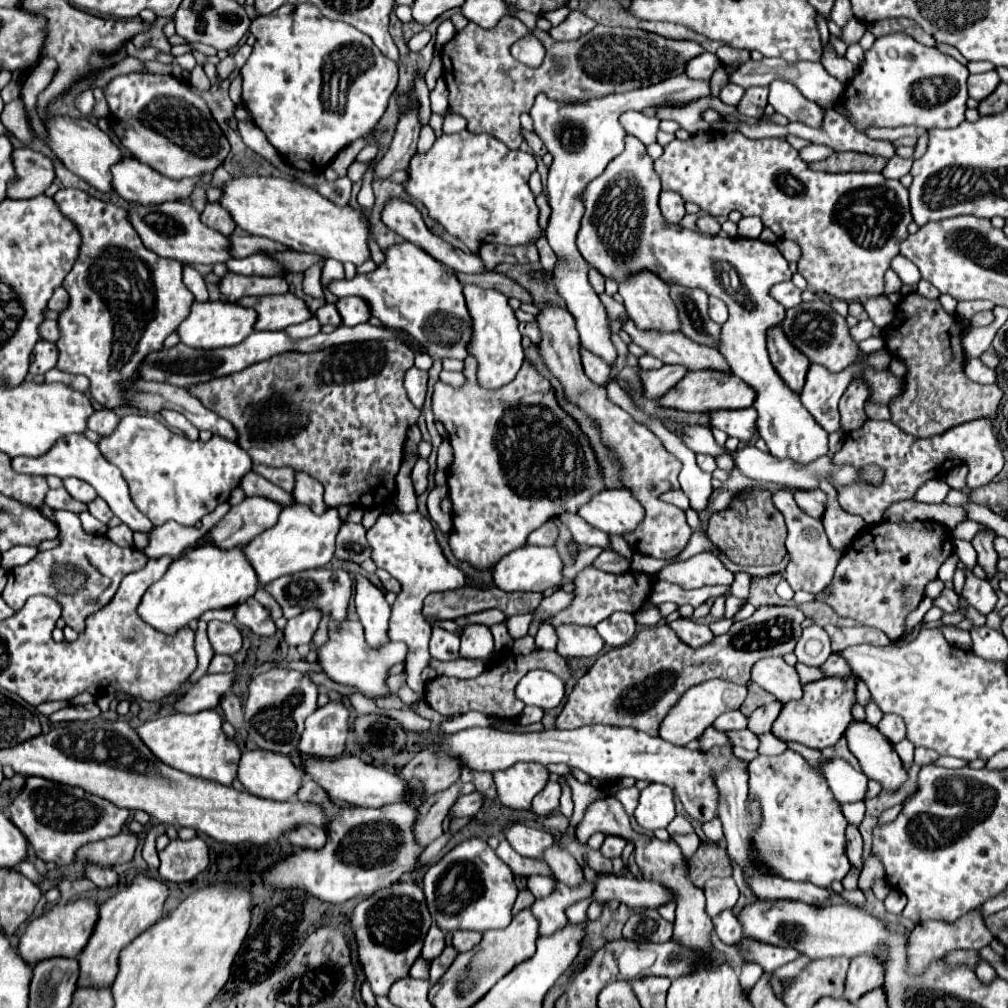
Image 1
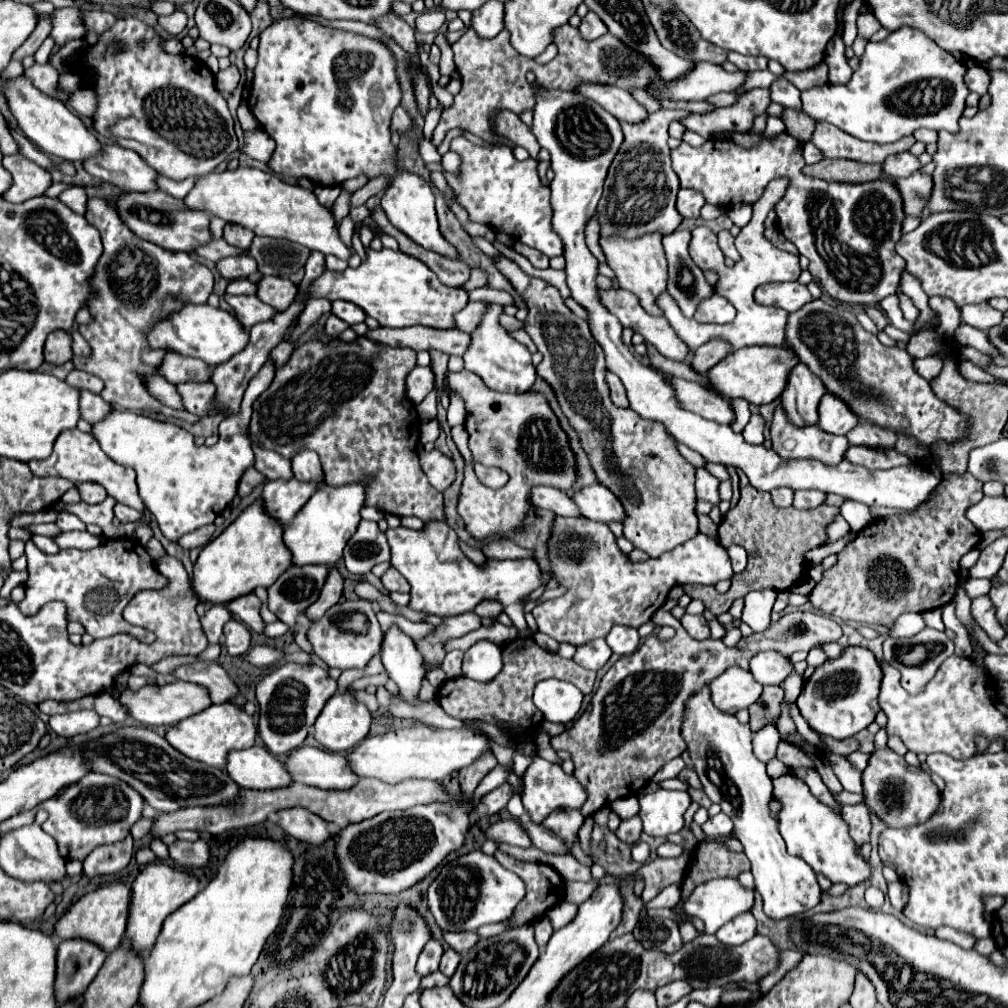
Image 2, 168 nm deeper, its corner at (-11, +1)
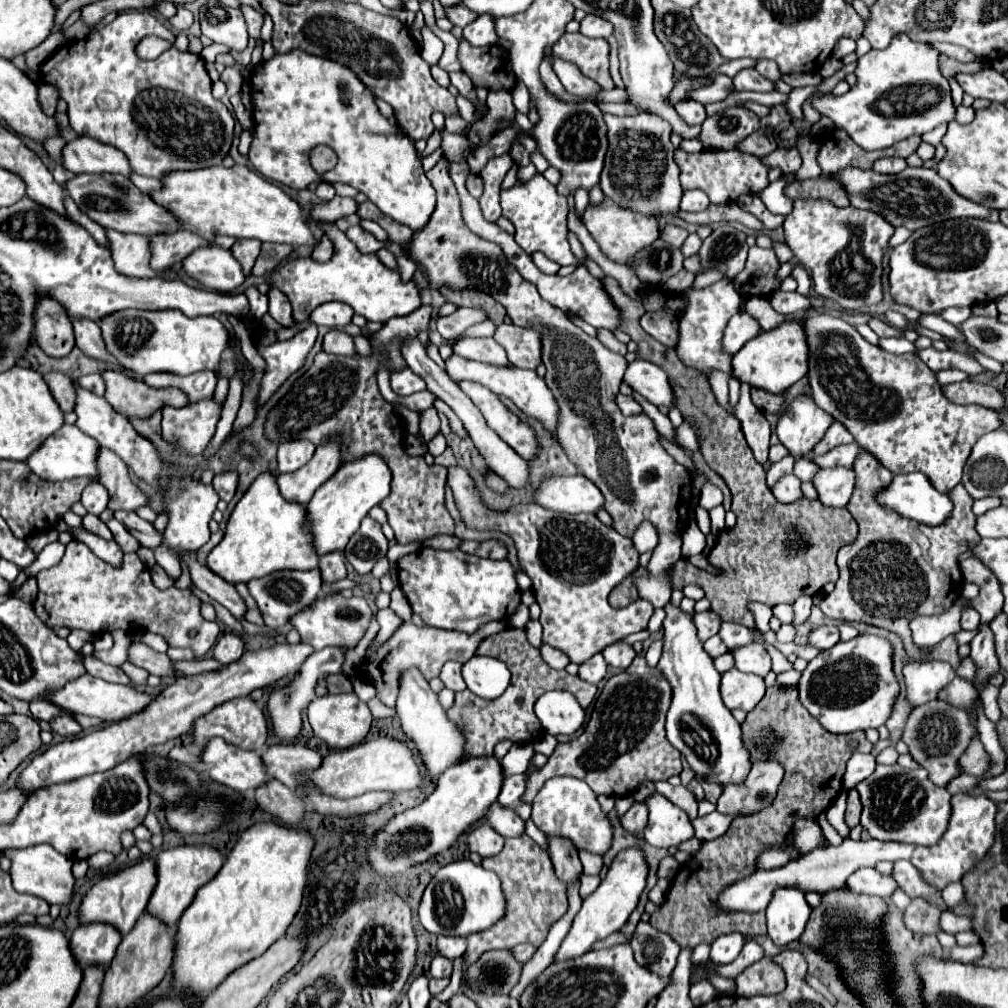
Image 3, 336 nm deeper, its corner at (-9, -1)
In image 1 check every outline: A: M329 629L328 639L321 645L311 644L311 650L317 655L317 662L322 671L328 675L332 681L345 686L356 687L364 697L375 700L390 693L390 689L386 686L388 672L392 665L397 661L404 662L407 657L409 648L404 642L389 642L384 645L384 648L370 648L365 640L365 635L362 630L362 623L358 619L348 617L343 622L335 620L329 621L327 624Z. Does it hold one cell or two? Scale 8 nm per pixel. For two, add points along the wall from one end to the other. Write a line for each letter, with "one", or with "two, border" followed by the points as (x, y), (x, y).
A: one

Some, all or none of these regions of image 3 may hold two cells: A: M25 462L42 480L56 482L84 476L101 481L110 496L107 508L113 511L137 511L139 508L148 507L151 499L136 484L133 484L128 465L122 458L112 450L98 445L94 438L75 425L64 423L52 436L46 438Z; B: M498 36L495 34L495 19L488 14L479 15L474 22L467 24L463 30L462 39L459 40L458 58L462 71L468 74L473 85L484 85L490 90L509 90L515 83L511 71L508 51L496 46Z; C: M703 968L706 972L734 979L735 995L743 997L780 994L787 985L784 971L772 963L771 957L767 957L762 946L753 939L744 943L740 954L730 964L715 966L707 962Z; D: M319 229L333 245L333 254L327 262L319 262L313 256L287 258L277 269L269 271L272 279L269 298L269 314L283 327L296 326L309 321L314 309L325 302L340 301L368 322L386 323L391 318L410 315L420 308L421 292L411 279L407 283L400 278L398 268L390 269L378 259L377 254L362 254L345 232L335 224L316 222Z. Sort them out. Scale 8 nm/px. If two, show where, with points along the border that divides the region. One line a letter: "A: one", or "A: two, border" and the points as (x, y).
A: two, border (100, 446), (97, 449), (96, 457), (98, 479)
B: two, border (462, 39), (475, 46), (494, 45)
C: two, border (765, 955), (758, 961), (748, 965), (735, 979)
D: two, border (271, 288), (279, 289), (289, 300), (293, 319), (297, 323)

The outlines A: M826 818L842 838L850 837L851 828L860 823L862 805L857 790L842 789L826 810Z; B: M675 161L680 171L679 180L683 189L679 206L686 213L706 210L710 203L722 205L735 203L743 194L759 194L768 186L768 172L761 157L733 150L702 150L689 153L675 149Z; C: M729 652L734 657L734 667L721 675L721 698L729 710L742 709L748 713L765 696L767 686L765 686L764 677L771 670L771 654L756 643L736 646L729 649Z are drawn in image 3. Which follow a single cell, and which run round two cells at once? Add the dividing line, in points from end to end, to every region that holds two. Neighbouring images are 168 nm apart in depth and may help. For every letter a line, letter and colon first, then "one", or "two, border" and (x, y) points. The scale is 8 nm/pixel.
A: two, border (847, 791), (844, 820), (850, 828)
B: two, border (683, 191), (688, 188), (701, 189), (711, 202)
C: two, border (734, 667), (749, 672), (763, 677)

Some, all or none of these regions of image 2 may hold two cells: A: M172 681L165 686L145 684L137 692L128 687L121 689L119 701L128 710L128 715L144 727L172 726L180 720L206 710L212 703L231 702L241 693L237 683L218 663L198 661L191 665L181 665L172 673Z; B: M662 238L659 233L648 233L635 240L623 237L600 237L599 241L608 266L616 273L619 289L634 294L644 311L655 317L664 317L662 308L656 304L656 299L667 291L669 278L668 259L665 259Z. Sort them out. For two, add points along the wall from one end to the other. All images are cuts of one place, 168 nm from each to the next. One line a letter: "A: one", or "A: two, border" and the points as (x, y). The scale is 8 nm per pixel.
A: two, border (174, 679), (195, 682), (204, 686), (208, 690), (208, 696), (213, 702)
B: one

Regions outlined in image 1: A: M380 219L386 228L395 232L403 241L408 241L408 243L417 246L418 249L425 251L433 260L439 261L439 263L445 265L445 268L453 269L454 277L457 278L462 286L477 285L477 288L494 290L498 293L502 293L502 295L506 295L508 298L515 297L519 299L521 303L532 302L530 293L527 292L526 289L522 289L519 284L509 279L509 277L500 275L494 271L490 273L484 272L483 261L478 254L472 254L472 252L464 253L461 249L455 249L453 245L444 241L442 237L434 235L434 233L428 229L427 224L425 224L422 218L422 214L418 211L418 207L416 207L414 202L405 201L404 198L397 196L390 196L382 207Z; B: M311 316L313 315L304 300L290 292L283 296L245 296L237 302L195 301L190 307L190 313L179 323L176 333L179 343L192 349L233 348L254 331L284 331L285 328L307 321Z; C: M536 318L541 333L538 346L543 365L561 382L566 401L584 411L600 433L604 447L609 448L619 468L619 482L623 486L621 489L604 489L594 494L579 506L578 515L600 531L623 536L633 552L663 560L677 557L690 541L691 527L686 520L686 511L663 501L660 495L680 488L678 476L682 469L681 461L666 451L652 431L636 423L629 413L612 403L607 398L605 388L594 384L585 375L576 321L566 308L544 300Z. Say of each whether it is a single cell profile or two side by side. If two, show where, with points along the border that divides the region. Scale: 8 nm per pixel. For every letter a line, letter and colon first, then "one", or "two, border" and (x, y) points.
A: two, border (454, 272), (469, 273), (483, 272)
B: two, border (235, 302), (250, 307), (256, 313), (256, 318), (252, 324), (254, 330)
C: two, border (623, 488), (640, 504), (644, 515), (639, 524), (621, 535)

